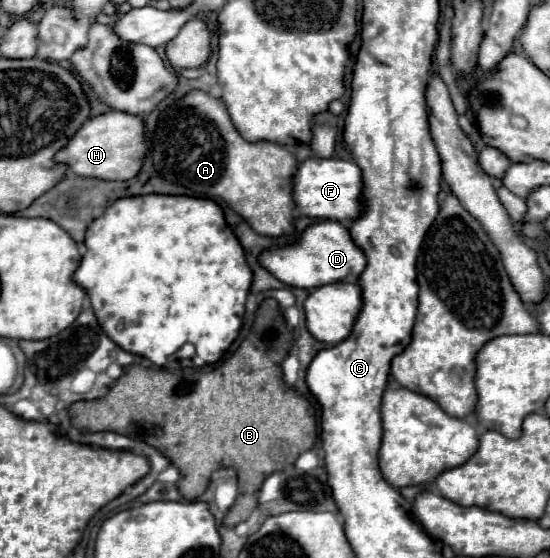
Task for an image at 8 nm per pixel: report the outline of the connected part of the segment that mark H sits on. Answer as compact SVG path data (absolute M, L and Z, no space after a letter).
M110 111L86 121L86 125L82 125L82 129L70 139L70 145L58 153L56 161L66 161L66 165L70 165L70 171L76 175L126 181L140 173L146 153L148 143L144 137L144 117L124 111Z

